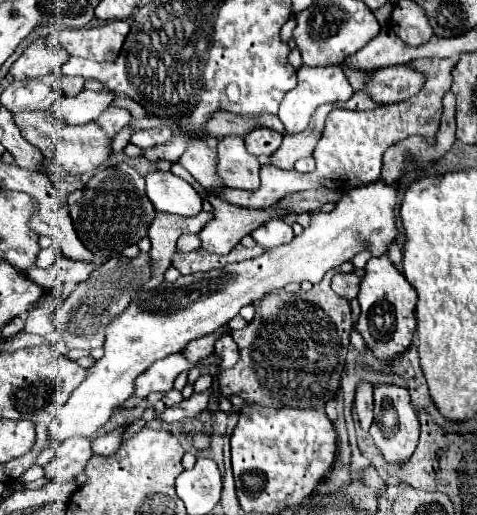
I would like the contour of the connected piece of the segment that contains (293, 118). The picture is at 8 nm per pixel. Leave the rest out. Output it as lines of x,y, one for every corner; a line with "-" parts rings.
303,65
297,71
297,79
299,79
297,87
285,95
285,99
279,107
279,119
285,125
285,135
301,133
309,125
309,119
319,105
335,103
335,101
349,101
353,95
353,89
351,89
351,85
339,65
333,65
333,67
307,67
307,65

